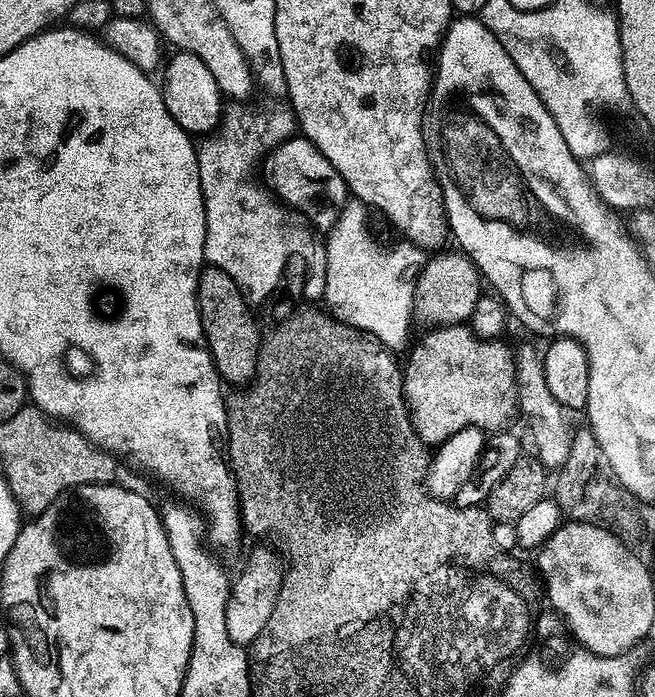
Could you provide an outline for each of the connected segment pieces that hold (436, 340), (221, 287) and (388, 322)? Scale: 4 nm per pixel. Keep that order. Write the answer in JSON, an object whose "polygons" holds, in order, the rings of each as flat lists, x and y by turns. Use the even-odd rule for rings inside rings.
{"polygons":[[[463,323,441,324,429,327,430,330,420,341,411,345,407,353,408,365,403,365,404,396,412,411,412,421,416,433,429,446,439,446,458,430,483,428,500,430,512,415,517,415,516,399,516,358,513,349,504,345,503,339,484,340]],[[208,266,200,274,196,305,204,327,204,342,221,381,229,380,232,386,243,385,256,369,256,352,260,349,258,324,248,313,250,306,244,293,227,274]],[[355,198,349,199,348,203,339,209,337,216,340,217,333,222,332,229,328,232,328,245,325,246,324,252,322,248,324,259,322,300,327,311,343,324,374,334,374,338,378,338,378,342,386,345,393,354,400,354,400,351,403,353,410,344,408,331,411,330,412,318,414,319,416,281,424,268,426,252,418,245,407,242,400,242,393,252,379,252,368,237,368,224,364,221,364,212,366,213,365,205]]]}

